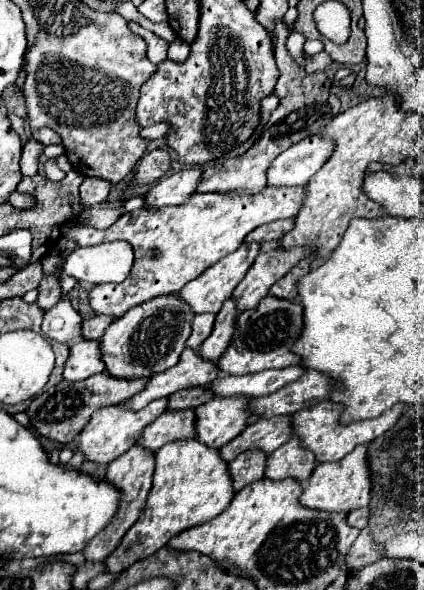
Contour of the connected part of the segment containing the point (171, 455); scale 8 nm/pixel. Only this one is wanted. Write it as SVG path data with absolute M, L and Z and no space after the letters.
M196 439L168 443L154 453L154 459L154 481L146 507L142 509L140 519L124 533L120 545L102 561L104 573L122 573L132 563L150 557L160 547L166 547L174 535L220 515L234 497L232 487L228 487L228 475L224 475L226 463L216 449L204 447Z

